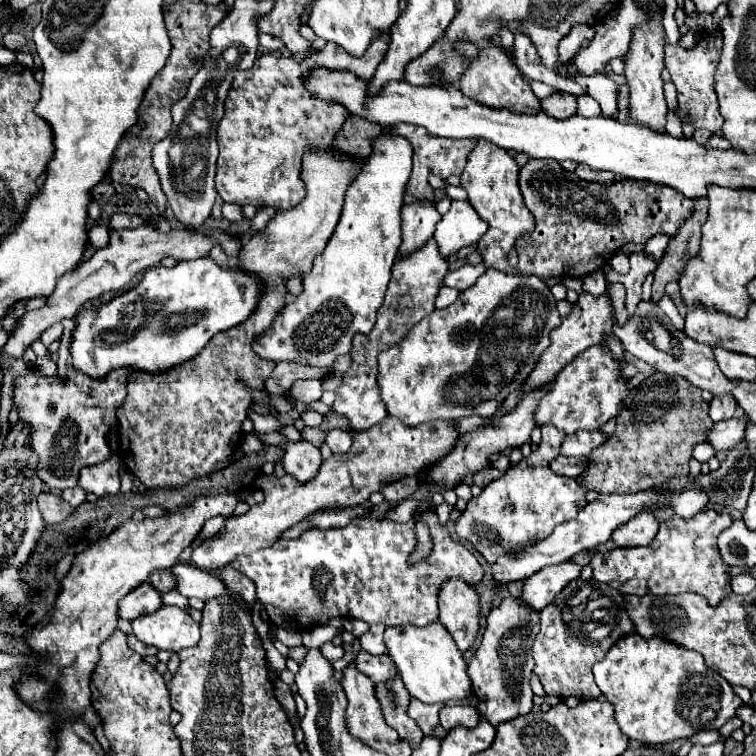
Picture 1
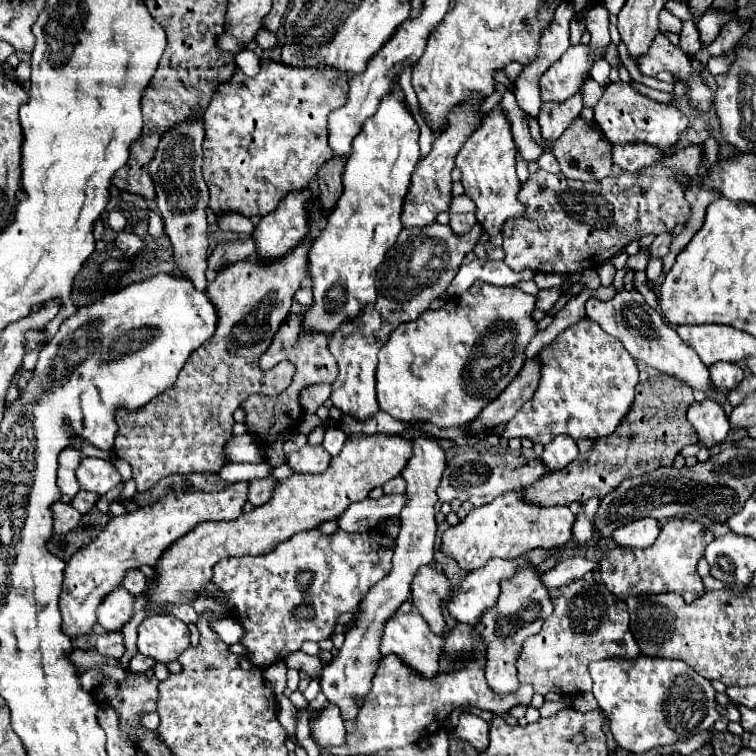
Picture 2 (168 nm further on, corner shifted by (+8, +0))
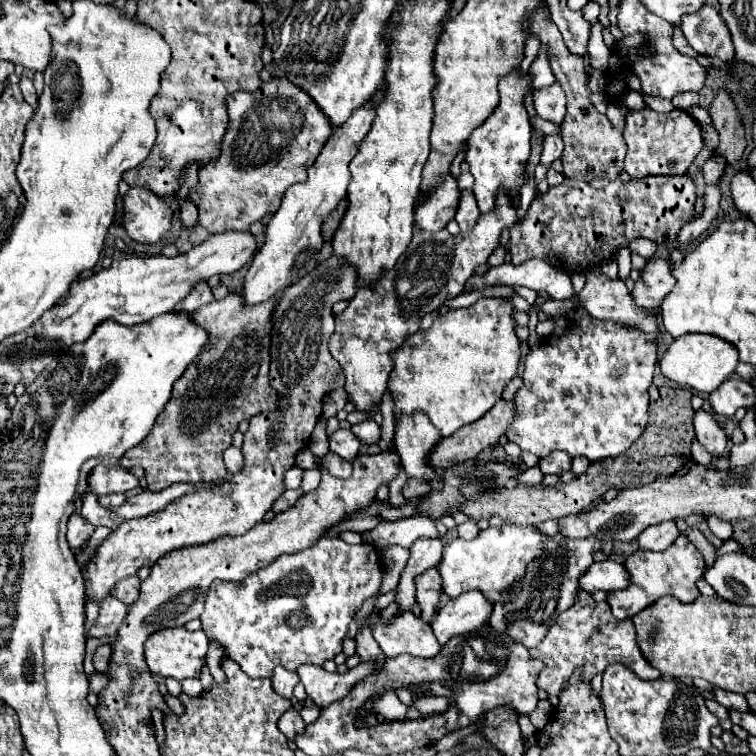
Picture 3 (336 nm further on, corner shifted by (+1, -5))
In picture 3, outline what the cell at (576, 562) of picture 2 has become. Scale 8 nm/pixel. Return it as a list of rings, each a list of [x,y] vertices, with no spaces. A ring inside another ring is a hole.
[[[600,560],[594,562],[584,576],[580,576],[580,590],[594,594],[596,590],[620,590],[628,586],[628,572],[620,562]]]

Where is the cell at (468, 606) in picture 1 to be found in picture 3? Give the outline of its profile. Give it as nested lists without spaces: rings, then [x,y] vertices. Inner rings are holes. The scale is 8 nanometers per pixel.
[[[430,568],[428,572],[416,576],[416,600],[422,610],[420,618],[426,624],[432,624],[430,620],[436,614],[436,608],[442,600],[442,578],[436,568]]]

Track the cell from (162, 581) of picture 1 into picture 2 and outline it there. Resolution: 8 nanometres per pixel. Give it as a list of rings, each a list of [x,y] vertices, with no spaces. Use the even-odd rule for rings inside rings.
[[[133,569],[133,571],[129,571],[129,573],[123,577],[121,587],[123,587],[125,591],[129,591],[133,597],[137,597],[137,595],[143,593],[143,589],[147,587],[147,577],[145,577],[139,569]]]

